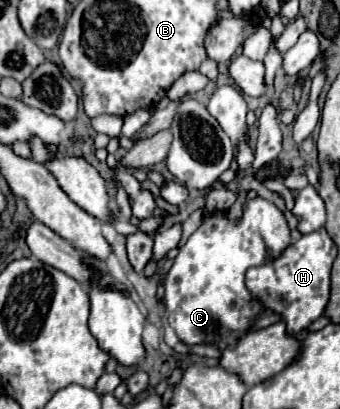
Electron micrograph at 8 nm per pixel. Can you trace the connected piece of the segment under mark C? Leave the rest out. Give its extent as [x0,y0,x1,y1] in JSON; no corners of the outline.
[165,198,289,350]

